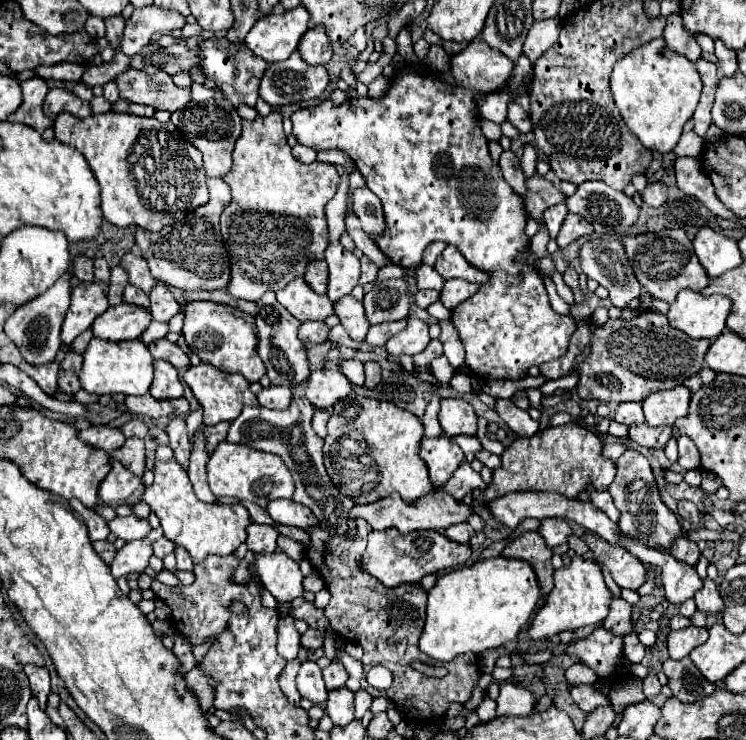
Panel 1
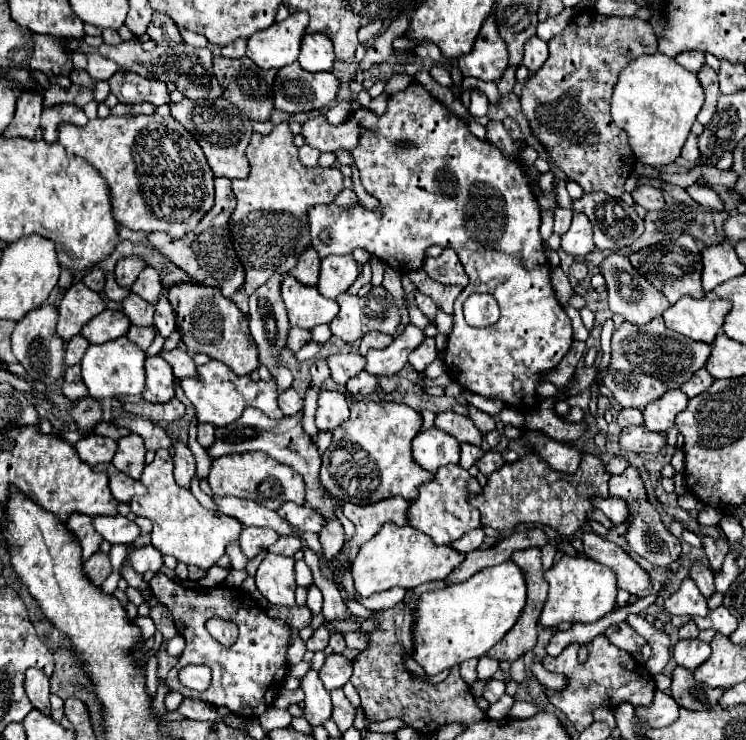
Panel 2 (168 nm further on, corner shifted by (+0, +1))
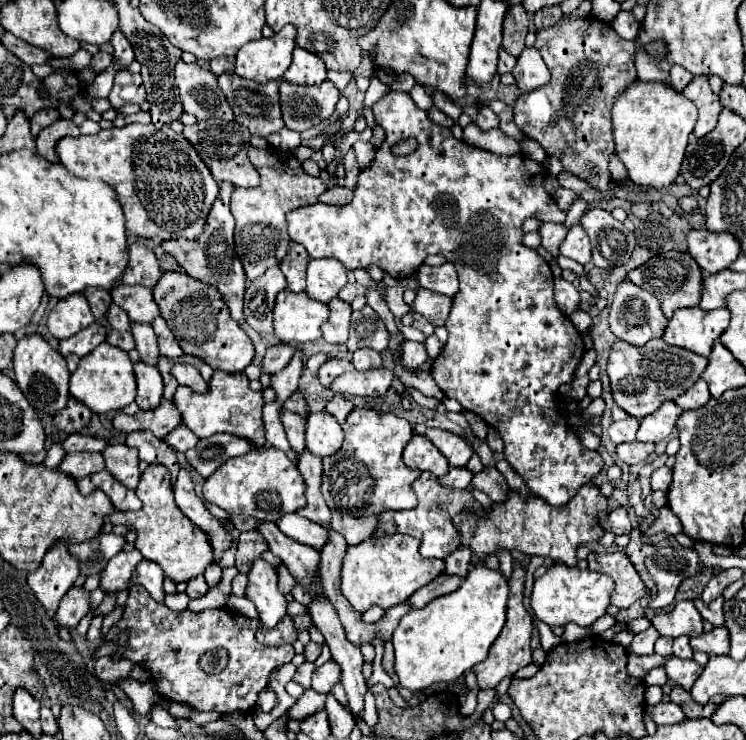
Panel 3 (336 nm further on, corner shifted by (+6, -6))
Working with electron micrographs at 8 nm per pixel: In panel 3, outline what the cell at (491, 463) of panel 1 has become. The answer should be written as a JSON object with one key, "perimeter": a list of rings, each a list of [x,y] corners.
{"perimeter":[[[484,468],[472,478],[472,486],[486,492],[492,500],[504,502],[504,494],[508,492],[508,484],[504,476],[496,468]]]}

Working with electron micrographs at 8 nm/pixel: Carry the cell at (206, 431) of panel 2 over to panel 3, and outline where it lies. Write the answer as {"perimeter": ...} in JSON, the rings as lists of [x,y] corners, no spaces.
{"perimeter":[[[180,424],[176,430],[172,430],[164,440],[178,452],[188,452],[190,448],[194,448],[198,444],[196,434],[188,432],[188,428],[184,428],[184,424]]]}

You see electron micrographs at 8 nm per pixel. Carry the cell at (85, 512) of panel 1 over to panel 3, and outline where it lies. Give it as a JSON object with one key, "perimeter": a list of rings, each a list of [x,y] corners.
{"perimeter":[[[54,544],[36,572],[28,574],[28,586],[36,594],[36,598],[46,608],[48,616],[54,618],[60,598],[74,586],[80,574],[80,564],[76,564],[76,556],[68,552],[68,544]]]}

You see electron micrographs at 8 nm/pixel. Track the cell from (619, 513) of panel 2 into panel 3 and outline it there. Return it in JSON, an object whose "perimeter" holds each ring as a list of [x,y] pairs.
{"perimeter":[[[616,508],[612,512],[606,514],[604,520],[600,520],[600,526],[606,530],[606,532],[612,532],[612,534],[630,534],[630,518],[628,518],[628,512],[626,508]]]}

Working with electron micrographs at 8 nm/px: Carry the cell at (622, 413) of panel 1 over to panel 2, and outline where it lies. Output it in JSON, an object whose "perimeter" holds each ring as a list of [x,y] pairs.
{"perimeter":[[[622,409],[616,417],[618,425],[624,429],[628,425],[644,425],[644,419],[642,419],[642,411],[640,409]]]}

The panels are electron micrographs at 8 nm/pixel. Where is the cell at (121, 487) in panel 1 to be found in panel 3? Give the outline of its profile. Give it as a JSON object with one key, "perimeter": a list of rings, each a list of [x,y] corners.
{"perimeter":[[[106,470],[96,472],[92,476],[86,476],[84,480],[78,482],[78,490],[84,492],[84,494],[92,492],[94,488],[100,488],[112,500],[112,504],[114,504],[116,510],[140,510],[142,508],[142,500],[136,496],[136,492],[124,488]]]}

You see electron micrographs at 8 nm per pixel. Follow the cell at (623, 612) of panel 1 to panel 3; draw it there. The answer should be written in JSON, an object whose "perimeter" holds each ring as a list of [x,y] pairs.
{"perimeter":[[[628,652],[628,674],[634,678],[644,678],[648,670],[652,670],[654,666],[664,664],[664,658],[658,654],[650,654],[650,656],[638,656],[634,652]]]}

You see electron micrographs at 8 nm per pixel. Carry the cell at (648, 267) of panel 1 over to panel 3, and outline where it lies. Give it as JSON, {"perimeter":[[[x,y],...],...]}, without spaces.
{"perimeter":[[[668,252],[664,256],[664,268],[656,266],[654,262],[646,264],[646,266],[640,266],[640,268],[634,268],[630,274],[628,274],[628,280],[648,292],[652,292],[660,302],[662,302],[662,312],[666,318],[672,318],[674,310],[678,308],[688,308],[688,306],[698,306],[700,302],[700,286],[702,286],[702,270],[700,266],[696,264],[696,260],[692,260],[690,256],[682,254],[682,252]]]}

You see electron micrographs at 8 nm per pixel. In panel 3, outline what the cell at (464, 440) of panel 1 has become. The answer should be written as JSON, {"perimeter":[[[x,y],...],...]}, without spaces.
{"perimeter":[[[450,468],[450,472],[440,478],[442,484],[454,486],[454,488],[466,488],[470,480],[472,480],[472,472],[468,468]]]}

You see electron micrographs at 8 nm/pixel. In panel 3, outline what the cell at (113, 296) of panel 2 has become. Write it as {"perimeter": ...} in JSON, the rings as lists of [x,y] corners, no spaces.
{"perimeter":[[[110,304],[106,318],[108,318],[110,326],[112,326],[112,328],[116,328],[116,330],[122,330],[122,332],[128,332],[128,330],[130,330],[128,314],[126,314],[124,310],[120,310],[120,306],[118,306],[118,304]]]}

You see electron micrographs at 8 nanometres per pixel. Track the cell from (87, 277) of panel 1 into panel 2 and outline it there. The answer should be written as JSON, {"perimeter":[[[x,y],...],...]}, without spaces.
{"perimeter":[[[92,269],[92,271],[88,271],[88,273],[82,277],[82,281],[84,281],[92,291],[96,291],[96,293],[102,293],[102,291],[104,291],[106,279],[104,279],[104,271],[102,271],[102,269]]]}

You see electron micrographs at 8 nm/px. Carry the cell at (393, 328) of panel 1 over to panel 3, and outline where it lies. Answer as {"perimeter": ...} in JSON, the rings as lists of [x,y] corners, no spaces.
{"perimeter":[[[360,348],[354,352],[352,356],[352,364],[356,370],[368,370],[368,368],[376,368],[382,364],[380,354],[376,354],[376,350],[372,348]]]}

